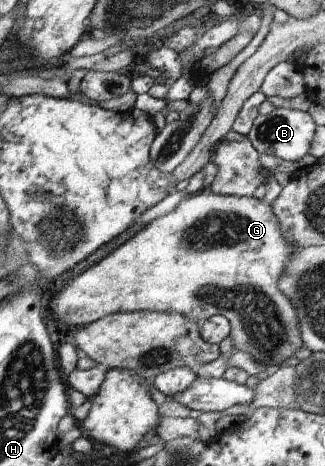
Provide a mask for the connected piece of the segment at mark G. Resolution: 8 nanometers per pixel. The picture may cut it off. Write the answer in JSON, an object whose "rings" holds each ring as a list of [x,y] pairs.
{"rings":[[[205,187],[200,193],[193,194],[190,198],[183,198],[178,206],[170,213],[157,217],[135,234],[132,238],[120,245],[113,252],[101,259],[97,264],[79,274],[75,279],[69,281],[61,290],[49,298],[49,312],[56,320],[59,327],[81,328],[91,325],[92,322],[99,321],[100,318],[108,317],[112,314],[153,310],[153,312],[179,312],[189,316],[193,322],[203,322],[210,316],[221,315],[230,320],[230,336],[237,351],[245,352],[261,366],[269,366],[274,371],[285,360],[294,356],[295,352],[303,346],[301,342],[301,330],[297,322],[296,306],[293,306],[292,299],[287,298],[280,289],[280,280],[284,276],[285,266],[292,260],[292,253],[296,251],[293,243],[285,238],[284,231],[281,230],[280,221],[271,205],[263,204],[254,197],[225,196],[215,194],[210,188]]]}

